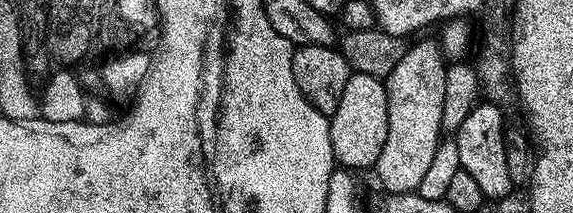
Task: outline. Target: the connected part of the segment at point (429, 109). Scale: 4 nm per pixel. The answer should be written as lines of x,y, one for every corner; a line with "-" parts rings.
422,39
419,43
410,43
407,46
404,57
400,57
396,69
384,82
386,96
388,97
388,139
384,141
384,149
380,149
380,157
376,164
378,179
382,182
383,192
392,195
409,195
417,192
427,170
431,168
432,159
440,144
443,134
442,117
444,111
444,77
448,63
444,58
437,42
430,39

